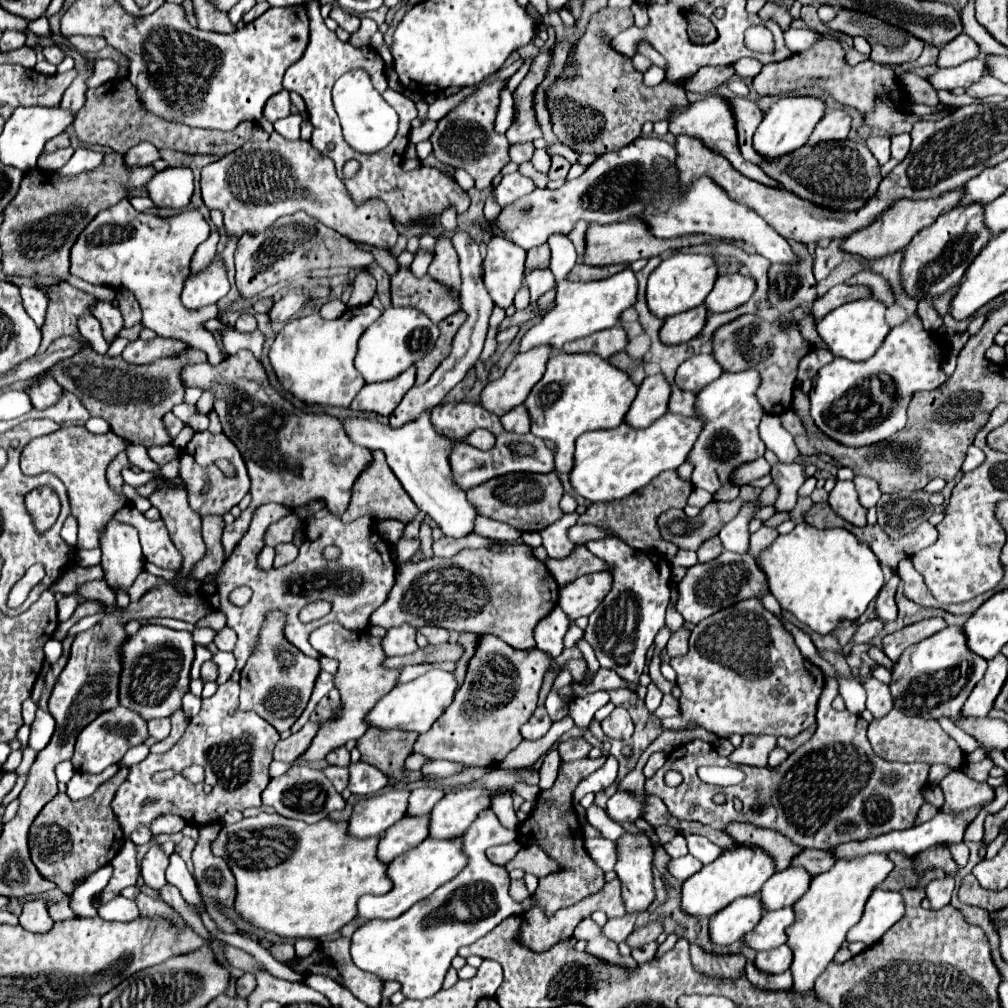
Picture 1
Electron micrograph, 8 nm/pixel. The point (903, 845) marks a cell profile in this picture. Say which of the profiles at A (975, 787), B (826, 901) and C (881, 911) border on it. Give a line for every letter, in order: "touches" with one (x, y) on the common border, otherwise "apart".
A: touches (960, 813)
B: touches (861, 856)
C: apart

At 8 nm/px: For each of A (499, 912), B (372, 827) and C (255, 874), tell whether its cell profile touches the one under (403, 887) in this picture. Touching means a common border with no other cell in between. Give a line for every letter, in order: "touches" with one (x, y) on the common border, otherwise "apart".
A: touches (431, 892)
B: apart
C: touches (375, 894)

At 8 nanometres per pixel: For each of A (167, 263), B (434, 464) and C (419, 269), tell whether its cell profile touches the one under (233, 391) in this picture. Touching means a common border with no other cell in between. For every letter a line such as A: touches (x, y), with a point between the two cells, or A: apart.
A: touches (216, 363)
B: touches (351, 439)
C: apart

